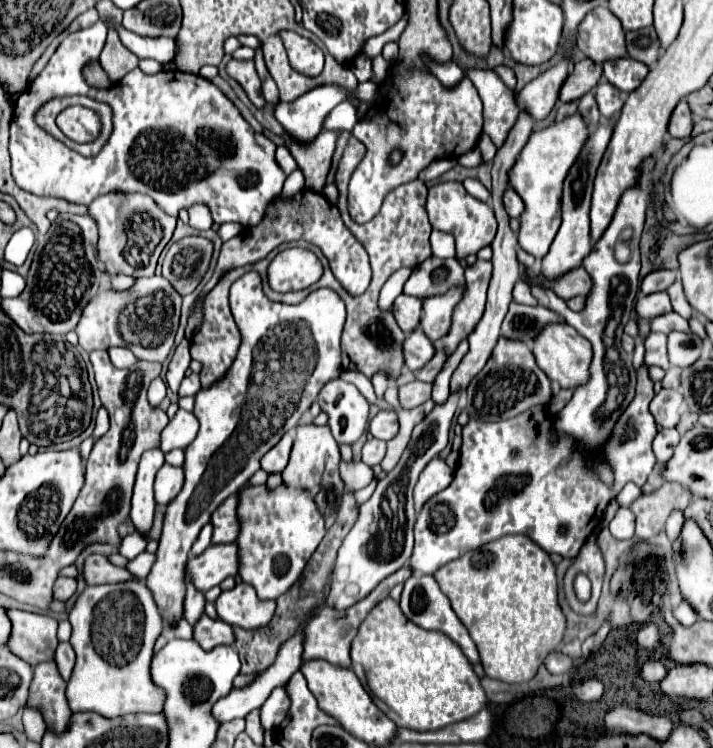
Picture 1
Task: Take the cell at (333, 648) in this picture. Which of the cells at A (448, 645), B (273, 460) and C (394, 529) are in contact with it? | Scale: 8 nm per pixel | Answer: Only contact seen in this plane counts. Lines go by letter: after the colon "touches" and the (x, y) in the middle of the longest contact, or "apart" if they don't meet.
A: touches (359, 628)
B: apart
C: touches (366, 595)

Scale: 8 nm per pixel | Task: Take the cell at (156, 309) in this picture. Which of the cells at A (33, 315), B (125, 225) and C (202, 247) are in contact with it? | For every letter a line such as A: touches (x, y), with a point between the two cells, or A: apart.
A: touches (85, 307)
B: touches (145, 276)
C: touches (172, 285)

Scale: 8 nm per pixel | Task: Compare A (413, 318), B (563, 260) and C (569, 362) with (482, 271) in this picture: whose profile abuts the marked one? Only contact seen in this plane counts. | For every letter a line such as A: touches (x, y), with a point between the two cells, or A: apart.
A: apart
B: apart
C: apart

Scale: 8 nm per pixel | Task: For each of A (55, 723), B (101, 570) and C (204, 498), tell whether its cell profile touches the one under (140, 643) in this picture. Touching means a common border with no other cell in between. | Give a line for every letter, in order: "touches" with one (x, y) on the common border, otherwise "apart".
A: touches (67, 698)
B: touches (109, 583)
C: touches (155, 604)

